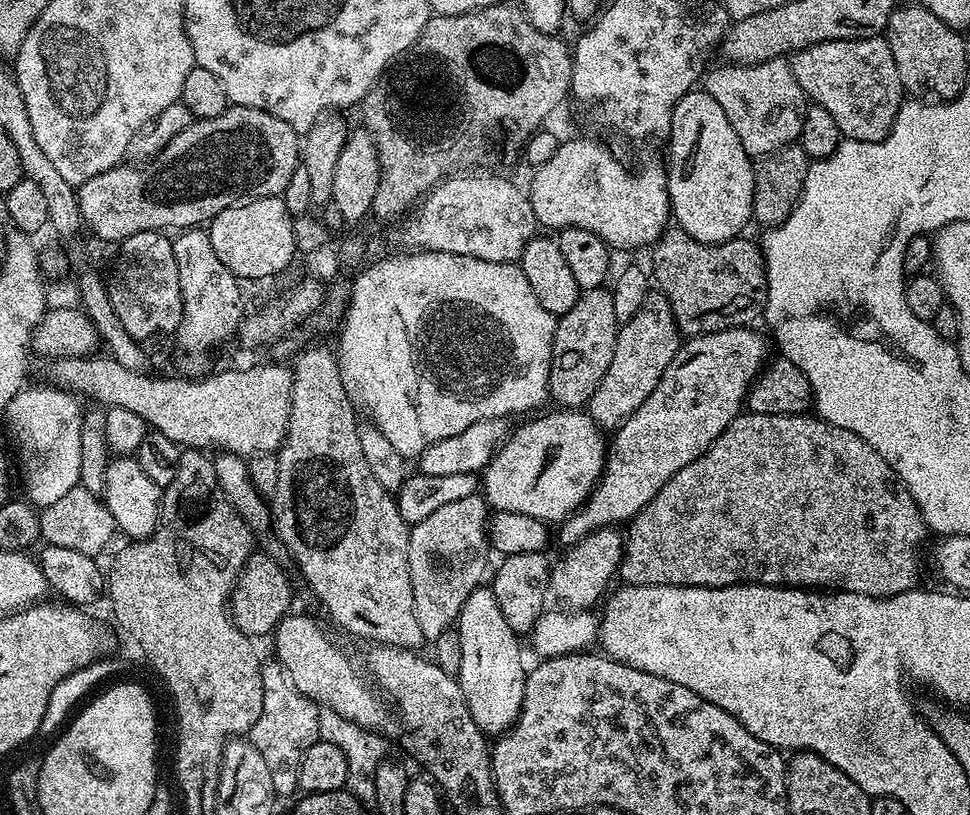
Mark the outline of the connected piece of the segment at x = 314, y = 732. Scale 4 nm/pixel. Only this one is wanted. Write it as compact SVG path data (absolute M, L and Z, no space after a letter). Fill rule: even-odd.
M291 683L276 684L265 687L264 705L258 722L254 722L250 733L252 745L262 754L266 767L270 769L270 782L274 782L277 797L297 795L298 770L306 750L315 744L319 737L320 708L303 696Z

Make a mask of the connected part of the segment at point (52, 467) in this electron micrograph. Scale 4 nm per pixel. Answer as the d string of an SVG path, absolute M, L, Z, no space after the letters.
M22 390L3 409L2 416L8 423L8 432L12 435L12 444L16 447L16 456L20 459L20 472L24 475L24 492L29 504L42 510L68 491L77 487L82 470L82 446L74 433L78 424L75 419L64 420L60 413L60 404L74 400L73 393L63 390L52 392L28 392Z

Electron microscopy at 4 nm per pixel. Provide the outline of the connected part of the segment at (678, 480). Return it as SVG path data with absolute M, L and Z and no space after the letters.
M745 411L699 458L690 462L690 466L678 470L678 474L674 474L674 478L670 478L670 482L658 490L656 497L637 516L632 517L627 525L629 528L624 542L624 557L620 559L619 579L622 578L624 584L673 584L703 588L725 588L741 582L759 582L799 586L805 590L839 590L867 596L893 596L909 592L921 583L920 556L916 553L915 544L926 533L926 525L912 495L895 479L888 480L888 476L889 467L882 454L858 438L858 434L842 430L842 426L834 426L815 414L783 416Z

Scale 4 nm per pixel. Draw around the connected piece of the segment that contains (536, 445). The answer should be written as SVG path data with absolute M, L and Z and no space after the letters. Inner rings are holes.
M555 410L524 424L513 431L500 449L492 456L492 461L482 473L482 495L489 509L497 512L530 514L545 522L563 522L588 499L600 481L606 459L606 436L599 424L584 410Z

